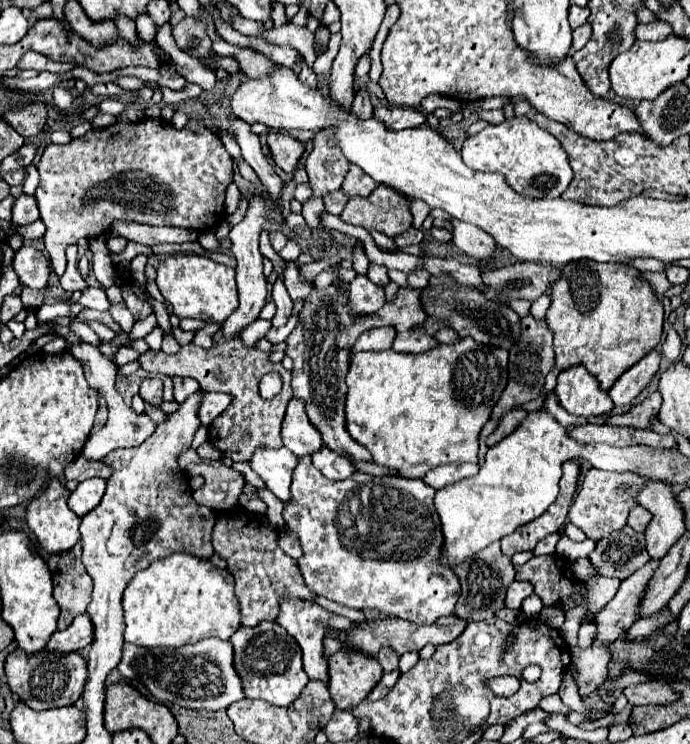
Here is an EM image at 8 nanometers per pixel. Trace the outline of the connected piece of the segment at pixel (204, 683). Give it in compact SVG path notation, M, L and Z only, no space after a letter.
M207 638L181 648L141 648L123 644L123 658L117 672L125 682L139 690L145 698L161 704L177 704L185 708L225 710L243 698L239 676L233 668L233 646L229 640Z

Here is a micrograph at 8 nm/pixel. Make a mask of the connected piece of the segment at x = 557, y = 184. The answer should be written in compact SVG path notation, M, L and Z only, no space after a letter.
M515 116L497 126L489 124L485 130L463 142L461 158L473 170L503 174L517 194L529 198L559 198L573 178L573 170L561 144L529 118Z

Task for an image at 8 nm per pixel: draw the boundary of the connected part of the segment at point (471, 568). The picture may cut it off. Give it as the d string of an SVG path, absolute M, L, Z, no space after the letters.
M493 542L491 546L487 546L487 550L481 550L479 554L475 554L475 558L467 558L467 562L463 562L463 566L455 570L455 574L461 582L461 596L455 606L455 616L459 616L465 622L493 618L497 610L505 606L507 588L515 580L513 564L507 556L501 554L499 542Z

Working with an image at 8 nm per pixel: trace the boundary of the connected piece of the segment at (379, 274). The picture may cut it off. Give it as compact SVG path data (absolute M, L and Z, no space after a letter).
M371 264L371 266L369 266L367 278L369 278L371 282L375 282L377 286L387 286L387 284L391 282L391 278L387 276L387 268L383 268L383 266L377 266L377 264Z

